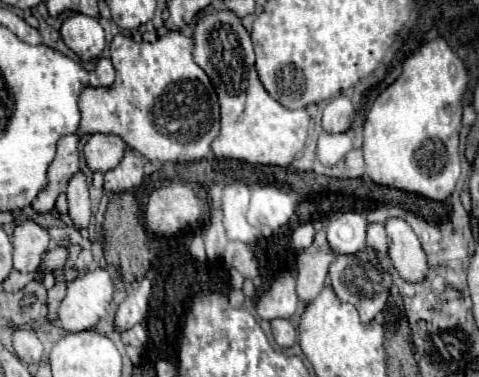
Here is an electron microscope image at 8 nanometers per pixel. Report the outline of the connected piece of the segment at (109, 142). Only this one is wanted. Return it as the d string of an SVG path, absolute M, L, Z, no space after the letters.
M104 133L90 135L82 149L86 165L92 171L102 171L102 173L114 169L120 163L124 151L126 143L118 135L104 135Z

